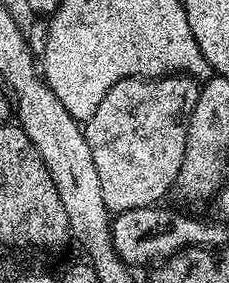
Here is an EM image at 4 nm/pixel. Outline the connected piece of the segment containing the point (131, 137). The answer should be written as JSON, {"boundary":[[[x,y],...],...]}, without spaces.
{"boundary":[[[169,74],[162,78],[118,80],[106,92],[83,131],[90,144],[90,156],[94,156],[94,168],[98,168],[102,200],[106,200],[109,211],[157,205],[163,199],[160,197],[175,187],[186,156],[190,112],[198,104],[200,87],[197,79],[186,74]]]}

